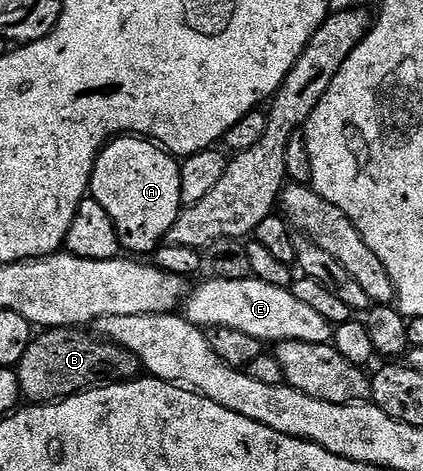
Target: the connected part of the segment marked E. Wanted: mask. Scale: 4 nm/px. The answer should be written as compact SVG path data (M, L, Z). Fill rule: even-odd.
M255 278L209 279L197 288L195 285L194 291L186 300L186 318L196 327L207 330L214 326L230 326L232 330L242 330L242 334L251 334L265 342L293 340L315 344L333 343L334 325L312 307L305 306L299 298L294 298L291 288L270 286L270 282L262 282Z

